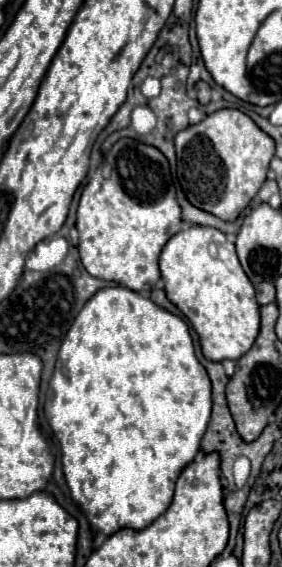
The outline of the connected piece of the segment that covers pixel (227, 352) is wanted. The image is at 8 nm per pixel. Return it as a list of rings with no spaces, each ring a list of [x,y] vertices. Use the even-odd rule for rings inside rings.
[[[191,225],[175,233],[161,251],[159,267],[161,267],[161,277],[165,281],[167,297],[191,321],[193,329],[199,335],[201,351],[209,361],[223,361],[223,359],[237,361],[241,355],[245,355],[251,349],[251,345],[259,335],[259,303],[255,299],[255,289],[235,255],[235,245],[227,241],[225,233],[205,225]]]

